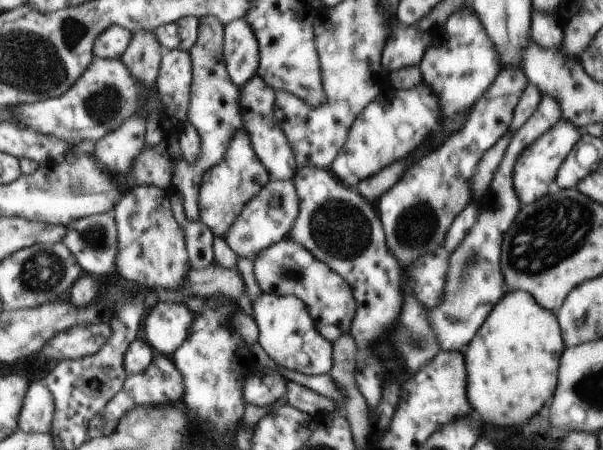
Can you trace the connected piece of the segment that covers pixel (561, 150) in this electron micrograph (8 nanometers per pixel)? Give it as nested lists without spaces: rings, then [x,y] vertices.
[[[562,118],[549,131],[545,131],[541,137],[535,139],[529,147],[525,147],[515,163],[513,173],[513,184],[518,199],[521,199],[523,203],[533,203],[547,193],[549,185],[557,177],[559,167],[571,154],[571,149],[577,145],[583,132],[584,130],[575,127],[573,123],[569,123],[567,119]]]

